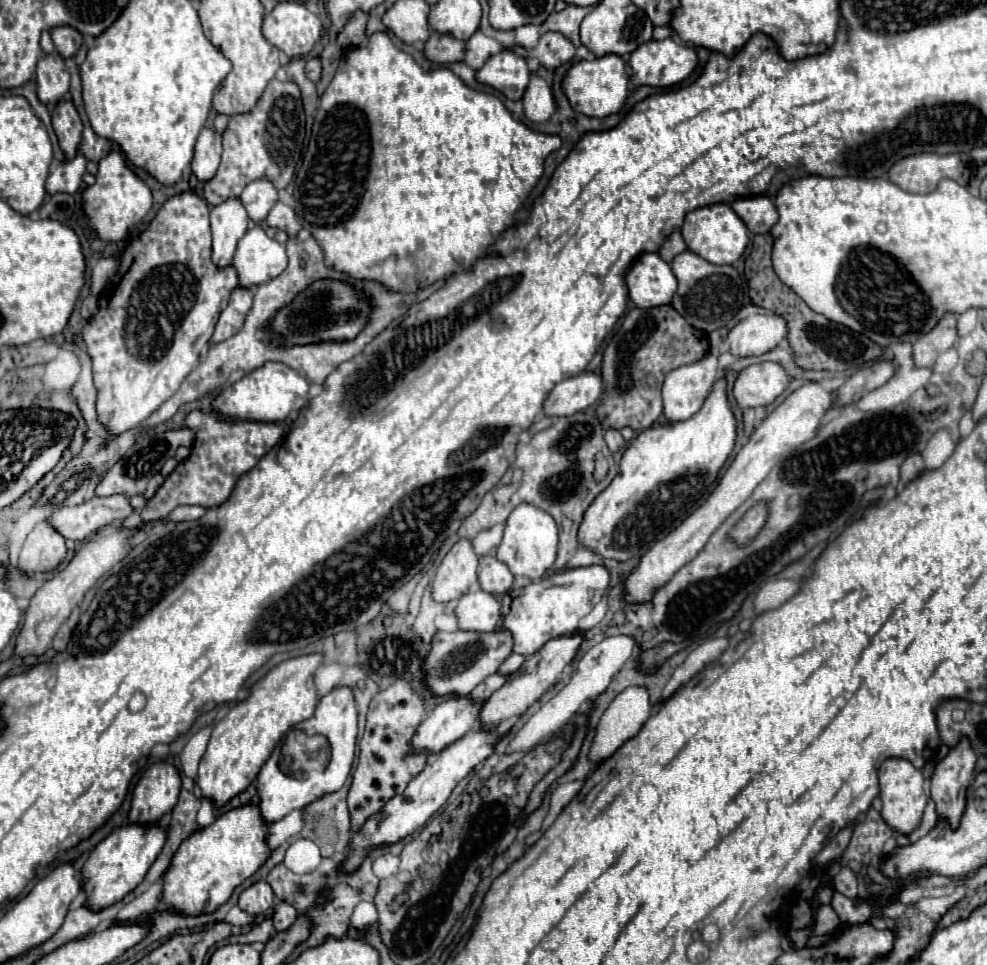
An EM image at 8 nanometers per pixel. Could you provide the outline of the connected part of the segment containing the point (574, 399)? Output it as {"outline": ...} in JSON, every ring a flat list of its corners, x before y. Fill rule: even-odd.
{"outline":[[581,373,569,377,549,393,545,401,545,415,573,415,577,411,585,411,593,403,597,403,603,395,603,379,599,373]]}

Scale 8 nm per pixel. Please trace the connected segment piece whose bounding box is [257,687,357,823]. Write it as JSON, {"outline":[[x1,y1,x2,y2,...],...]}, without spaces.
{"outline":[[335,687,335,689,331,689,325,697,321,697,313,717,300,722,297,729,301,729,301,731,309,735,315,733,325,735,329,739,329,743,331,743,331,761,329,761,329,765,327,765,327,769,323,773,307,775,305,779,295,779,295,777,285,775,279,769,281,747,278,745,265,765,263,765,263,769,259,773,259,785,257,785,261,813,265,815,265,819,269,819,269,823,283,819,293,809,299,809,299,807,305,807,305,805,313,803,315,799,319,799,325,793,341,789,341,785,345,783,345,779,347,779,347,775,351,771,353,759,355,759,355,741,357,741,357,701,355,701,353,689,351,687]]}

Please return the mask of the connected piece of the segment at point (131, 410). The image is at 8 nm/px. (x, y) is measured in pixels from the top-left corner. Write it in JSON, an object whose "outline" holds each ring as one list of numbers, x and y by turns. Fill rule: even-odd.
{"outline":[[179,193,169,197,157,211,149,227,129,243,119,255,119,267,113,279,99,295,97,313,83,327,83,341,93,359,93,379,97,387,97,415,109,433,123,433,143,423,161,407,193,371,201,347,209,343,229,295,239,287,239,275,233,267,217,267,211,261,209,207,201,195]]}

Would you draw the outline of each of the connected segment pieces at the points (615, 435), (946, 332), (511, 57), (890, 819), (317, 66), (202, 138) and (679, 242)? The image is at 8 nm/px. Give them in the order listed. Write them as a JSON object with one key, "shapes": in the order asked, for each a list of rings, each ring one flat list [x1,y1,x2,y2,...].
{"shapes":[[[607,429,607,431,605,431,605,441,607,441,607,445,609,445,609,449,611,449,613,453,625,447,625,439,621,437,621,433,619,433,617,429]],[[945,313,945,317,925,335,913,343,913,361,917,367,933,367,935,359,957,341,957,315]],[[505,49,487,59,487,63,477,71,477,81,495,87,507,99,521,99,531,79,527,59,517,55,513,49]],[[887,759,879,769,879,785,881,785,881,801,883,801,883,809,881,809,883,821,893,831,899,831,901,835,911,835,919,827,927,805,921,771,915,769,905,759]],[[319,57,307,59,305,73,307,73,307,77,309,77,313,83,317,83,317,81,319,81,319,77,321,77,321,61,319,61]],[[205,127,197,139,191,161,191,169,199,181,211,181,215,177,221,163,221,151,221,135]],[[675,231,675,233,669,235,669,239,663,243,659,255,661,255,661,259,665,259,667,263,671,263,671,261,673,261,679,253,683,253,685,249,687,249,687,245,685,245,685,241,683,241,683,237,681,237,681,231]]]}

